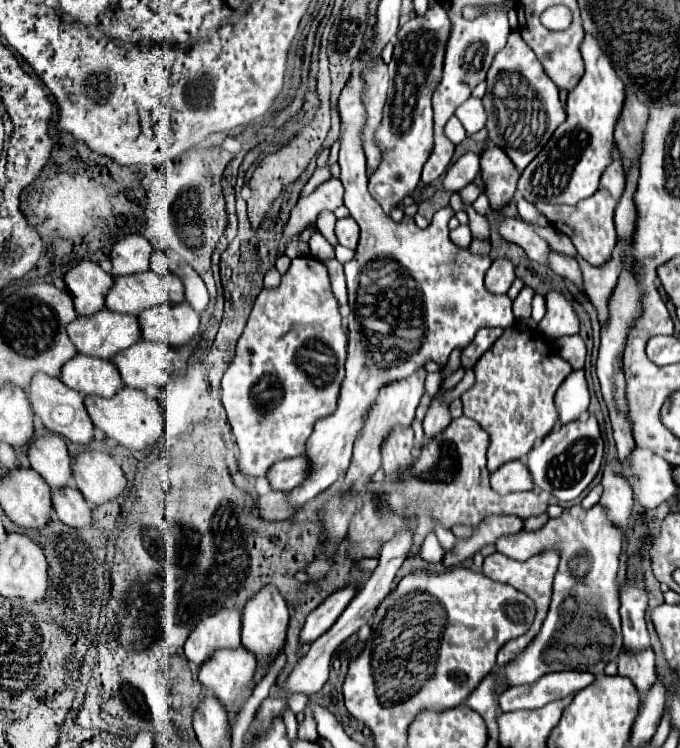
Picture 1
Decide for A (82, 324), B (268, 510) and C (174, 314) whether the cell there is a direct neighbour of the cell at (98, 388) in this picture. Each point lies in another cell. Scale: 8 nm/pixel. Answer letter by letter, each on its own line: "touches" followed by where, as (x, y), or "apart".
A: touches (94, 356)
B: apart
C: apart

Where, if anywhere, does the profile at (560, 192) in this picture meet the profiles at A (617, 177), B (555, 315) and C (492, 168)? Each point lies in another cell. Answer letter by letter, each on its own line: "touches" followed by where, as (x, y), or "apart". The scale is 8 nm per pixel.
A: touches (606, 168)
B: apart
C: touches (517, 184)

